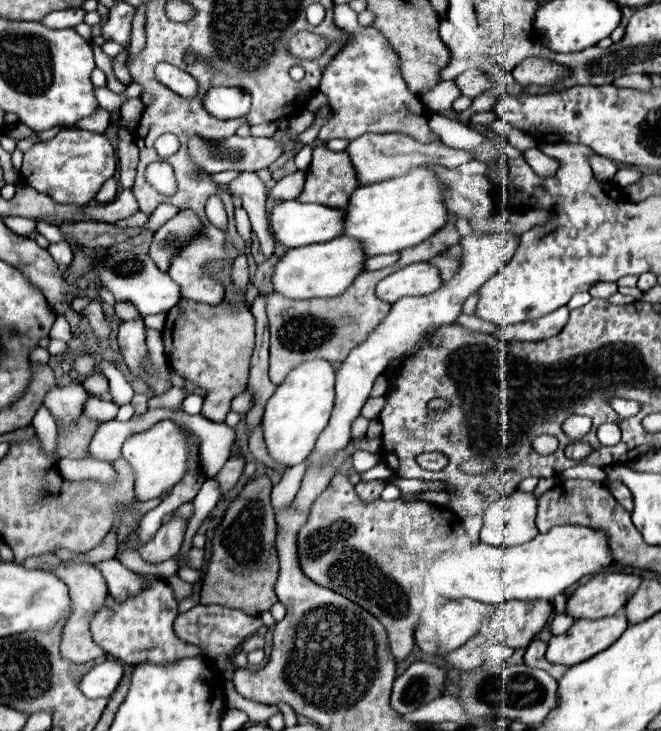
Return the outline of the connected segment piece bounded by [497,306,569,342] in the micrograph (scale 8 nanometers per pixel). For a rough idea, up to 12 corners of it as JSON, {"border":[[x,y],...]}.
{"border":[[569,308],[539,320],[505,326],[497,336],[509,340],[545,340],[567,324]]}

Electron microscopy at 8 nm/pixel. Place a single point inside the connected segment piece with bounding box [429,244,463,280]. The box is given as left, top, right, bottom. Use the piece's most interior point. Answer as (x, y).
(446, 262)

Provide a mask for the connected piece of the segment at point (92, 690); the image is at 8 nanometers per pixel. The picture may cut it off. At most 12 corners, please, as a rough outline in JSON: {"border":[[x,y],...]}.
{"border":[[119,660],[95,664],[79,682],[87,698],[109,698],[123,676]]}

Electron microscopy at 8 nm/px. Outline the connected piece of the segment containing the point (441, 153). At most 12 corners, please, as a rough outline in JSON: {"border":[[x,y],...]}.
{"border":[[405,134],[351,140],[361,184],[397,178],[421,164],[459,168],[471,152]]}

